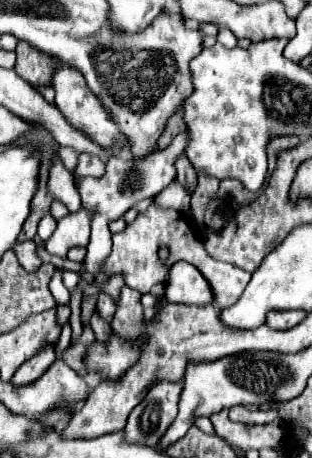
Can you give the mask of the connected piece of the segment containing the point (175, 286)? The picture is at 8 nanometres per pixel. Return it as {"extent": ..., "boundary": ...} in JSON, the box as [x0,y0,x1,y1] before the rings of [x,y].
{"extent":[163,261,213,305],"boundary":[[[185,261],[173,263],[173,269],[169,271],[169,277],[165,281],[163,297],[169,303],[183,303],[183,305],[213,303],[213,293],[205,277],[199,273],[197,267]]]}

